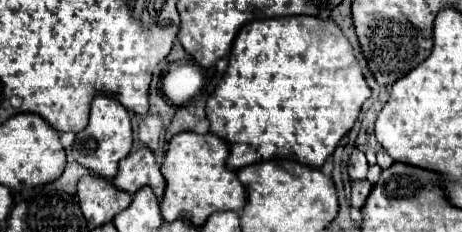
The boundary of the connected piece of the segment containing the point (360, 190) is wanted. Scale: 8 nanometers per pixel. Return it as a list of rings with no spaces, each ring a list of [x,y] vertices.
[[[352,180],[352,198],[350,198],[352,208],[360,210],[364,206],[370,190],[372,190],[372,184],[368,180]]]

